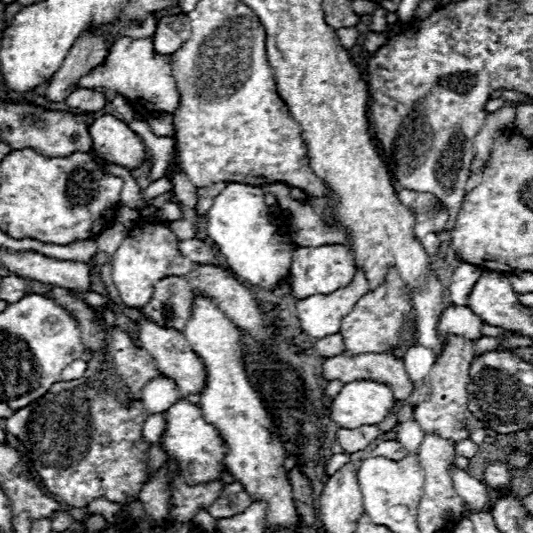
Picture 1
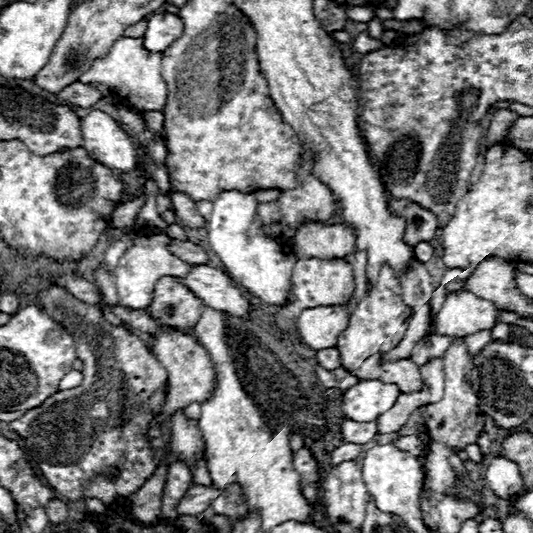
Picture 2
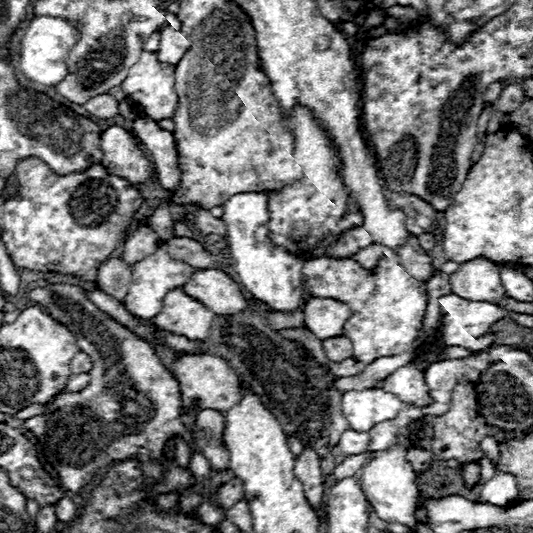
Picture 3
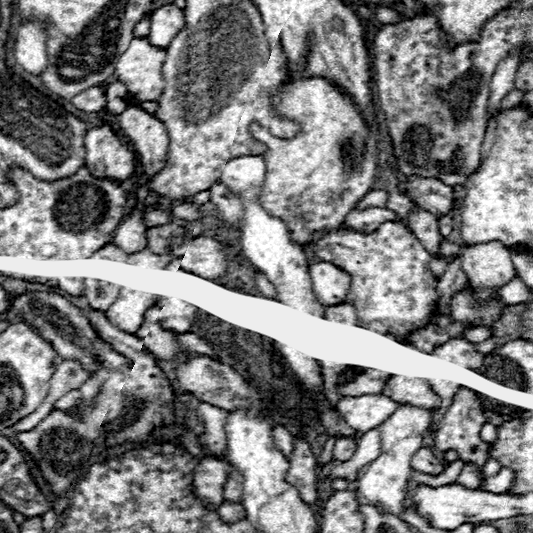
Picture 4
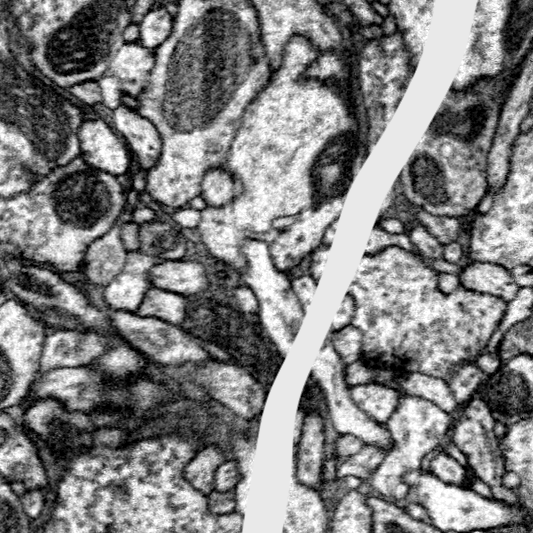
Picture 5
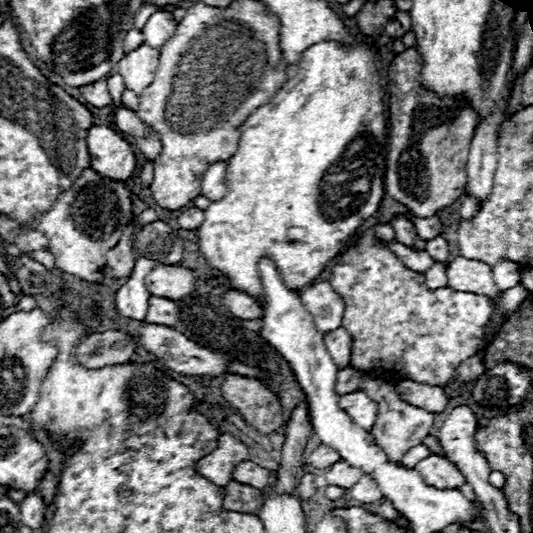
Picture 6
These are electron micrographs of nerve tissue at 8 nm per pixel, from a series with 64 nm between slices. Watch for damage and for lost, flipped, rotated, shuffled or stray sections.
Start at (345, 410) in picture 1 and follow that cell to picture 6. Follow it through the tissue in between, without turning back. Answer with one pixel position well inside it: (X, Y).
(364, 412)

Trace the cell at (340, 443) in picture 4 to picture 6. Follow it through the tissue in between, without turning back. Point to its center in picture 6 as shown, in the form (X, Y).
(323, 457)

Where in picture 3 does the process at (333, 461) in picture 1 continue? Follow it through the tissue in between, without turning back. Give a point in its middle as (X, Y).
(351, 465)

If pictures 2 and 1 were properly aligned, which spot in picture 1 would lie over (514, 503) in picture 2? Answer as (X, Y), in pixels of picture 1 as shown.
(508, 502)

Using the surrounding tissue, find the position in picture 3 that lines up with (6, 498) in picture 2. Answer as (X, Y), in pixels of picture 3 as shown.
(17, 501)

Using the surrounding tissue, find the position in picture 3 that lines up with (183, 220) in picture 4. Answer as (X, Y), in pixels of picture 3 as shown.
(196, 233)

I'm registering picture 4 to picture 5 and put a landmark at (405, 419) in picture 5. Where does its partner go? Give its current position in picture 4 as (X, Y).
(394, 423)

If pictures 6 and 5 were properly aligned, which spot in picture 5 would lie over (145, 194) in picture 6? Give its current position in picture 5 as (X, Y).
(139, 191)

